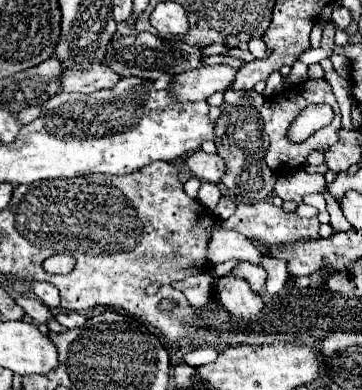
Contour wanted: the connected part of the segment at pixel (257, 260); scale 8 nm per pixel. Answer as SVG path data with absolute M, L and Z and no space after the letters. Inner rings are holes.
M216 230L216 234L212 234L212 238L210 238L208 252L210 252L208 256L210 256L212 266L232 260L232 258L262 266L260 250L248 238L244 238L240 232Z

